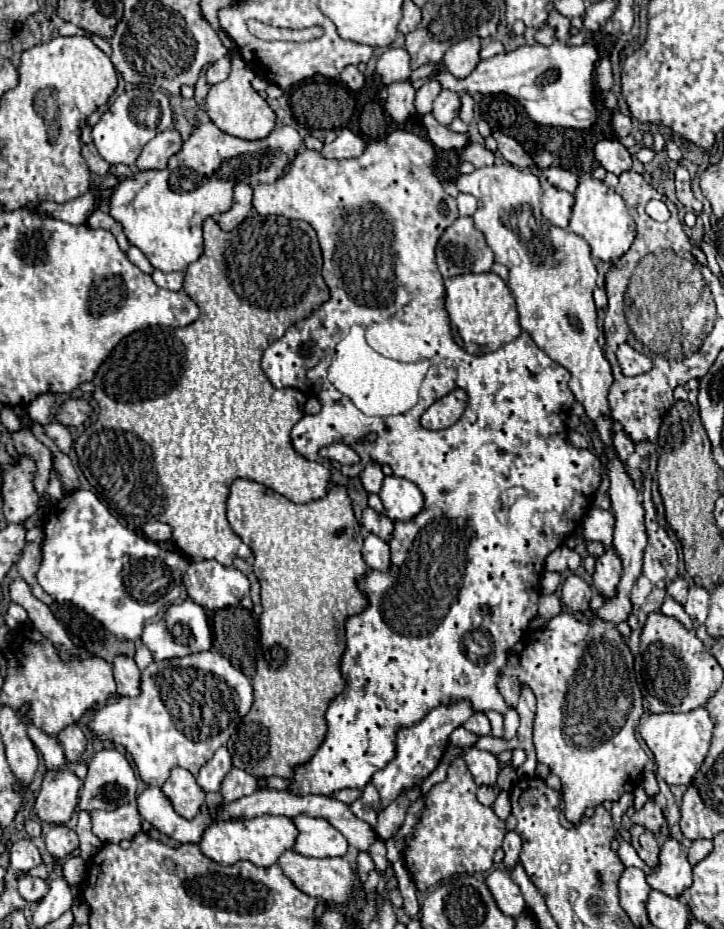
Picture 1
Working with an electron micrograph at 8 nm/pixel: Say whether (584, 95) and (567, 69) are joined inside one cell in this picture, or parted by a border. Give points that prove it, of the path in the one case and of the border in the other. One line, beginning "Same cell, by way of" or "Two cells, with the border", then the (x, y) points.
Same cell, by way of (575, 84)

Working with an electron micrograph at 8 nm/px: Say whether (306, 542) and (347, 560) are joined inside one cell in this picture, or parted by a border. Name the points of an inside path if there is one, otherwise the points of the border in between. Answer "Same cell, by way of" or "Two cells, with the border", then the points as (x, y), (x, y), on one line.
Same cell, by way of (324, 555)

